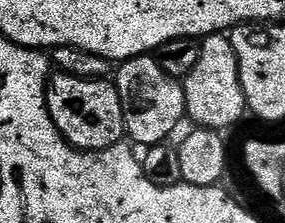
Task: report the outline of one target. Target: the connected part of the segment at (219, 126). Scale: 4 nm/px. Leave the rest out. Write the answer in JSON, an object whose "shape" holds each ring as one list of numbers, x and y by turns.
{"shape":[[216,34,202,37,199,49,201,58,197,58,197,66,183,80,183,93,187,107,186,119,200,128,212,128,223,134,242,116,248,115,245,102,245,90,241,90,241,70,237,62,237,50,233,50,230,35]]}

